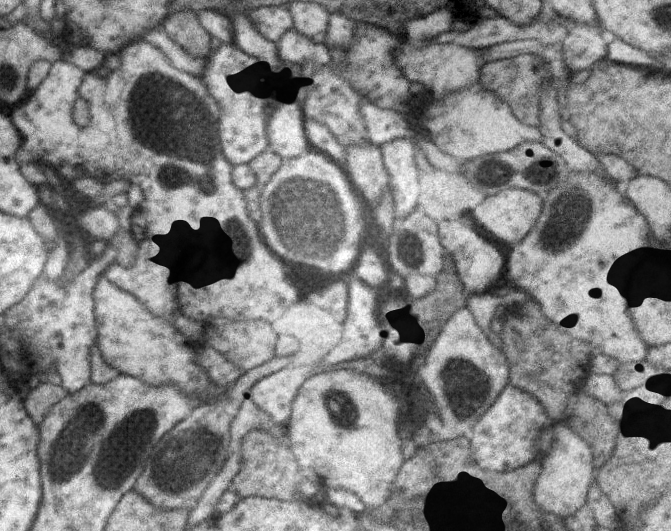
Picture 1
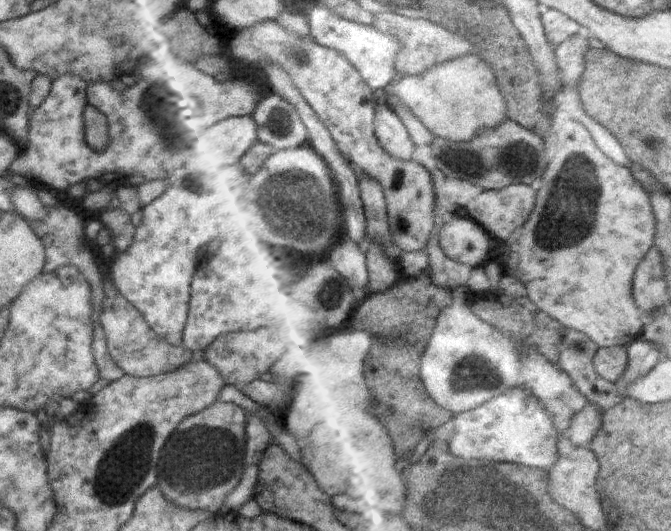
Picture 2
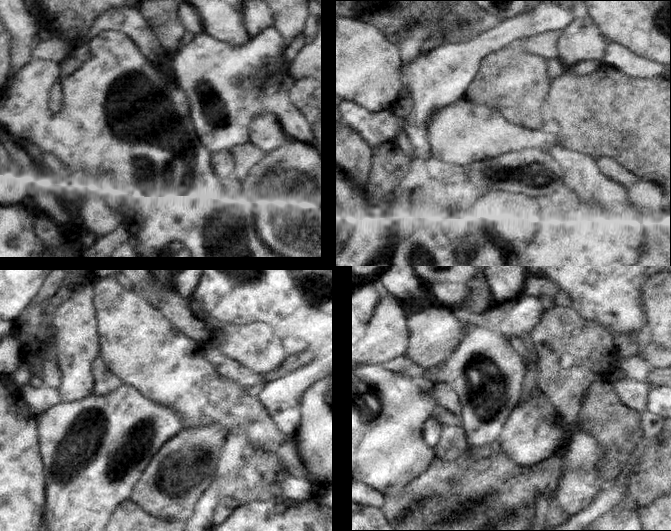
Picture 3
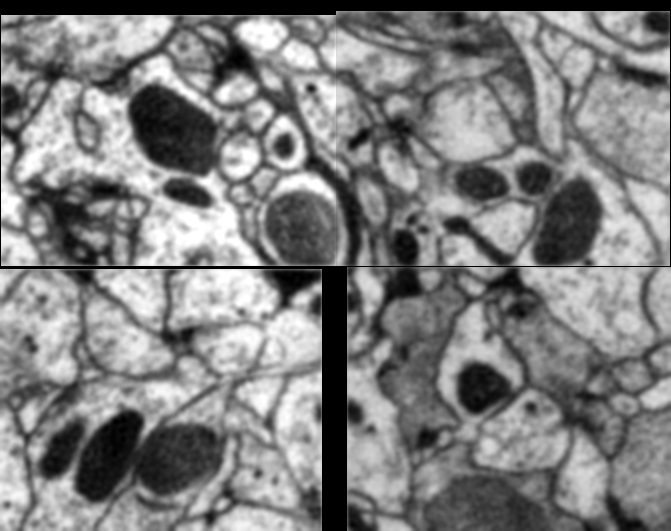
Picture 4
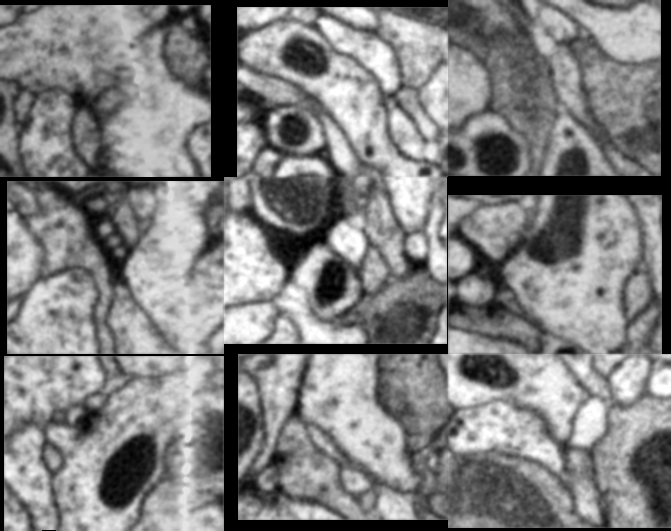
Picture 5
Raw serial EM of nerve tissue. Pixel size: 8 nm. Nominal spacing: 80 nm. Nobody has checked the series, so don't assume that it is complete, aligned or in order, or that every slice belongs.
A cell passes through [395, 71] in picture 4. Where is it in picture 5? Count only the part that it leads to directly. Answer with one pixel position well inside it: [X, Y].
[379, 59]

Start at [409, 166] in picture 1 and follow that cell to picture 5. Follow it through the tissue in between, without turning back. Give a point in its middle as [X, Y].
[403, 130]

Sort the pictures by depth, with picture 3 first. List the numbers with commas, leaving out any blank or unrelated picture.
3, 1, 4, 2, 5

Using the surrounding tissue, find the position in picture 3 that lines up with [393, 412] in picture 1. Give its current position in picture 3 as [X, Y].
[417, 411]

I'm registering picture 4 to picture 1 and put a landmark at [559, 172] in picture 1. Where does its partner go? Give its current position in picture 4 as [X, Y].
[558, 182]

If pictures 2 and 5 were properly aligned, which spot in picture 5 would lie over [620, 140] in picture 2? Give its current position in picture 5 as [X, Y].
[612, 138]

